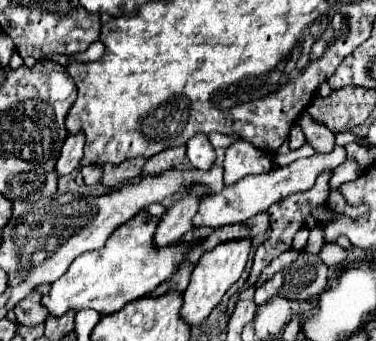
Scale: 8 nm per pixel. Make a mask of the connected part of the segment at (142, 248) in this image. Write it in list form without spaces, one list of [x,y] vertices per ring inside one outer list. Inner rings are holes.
[[[140,212],[126,224],[118,226],[104,244],[104,248],[78,256],[78,260],[74,260],[74,264],[70,264],[70,268],[54,284],[50,284],[50,292],[42,296],[42,306],[46,308],[48,316],[60,318],[68,310],[78,312],[84,308],[92,308],[102,316],[114,314],[122,310],[128,302],[144,298],[158,284],[172,278],[180,262],[184,260],[184,254],[198,246],[200,242],[156,248],[154,246],[156,226],[158,218]]]

